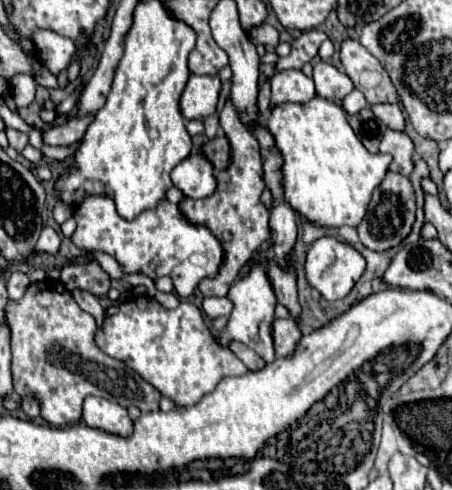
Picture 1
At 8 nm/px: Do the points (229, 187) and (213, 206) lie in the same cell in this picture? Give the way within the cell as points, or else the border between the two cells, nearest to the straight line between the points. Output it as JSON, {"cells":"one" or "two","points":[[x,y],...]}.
{"cells":"one","points":[[213,201]]}

